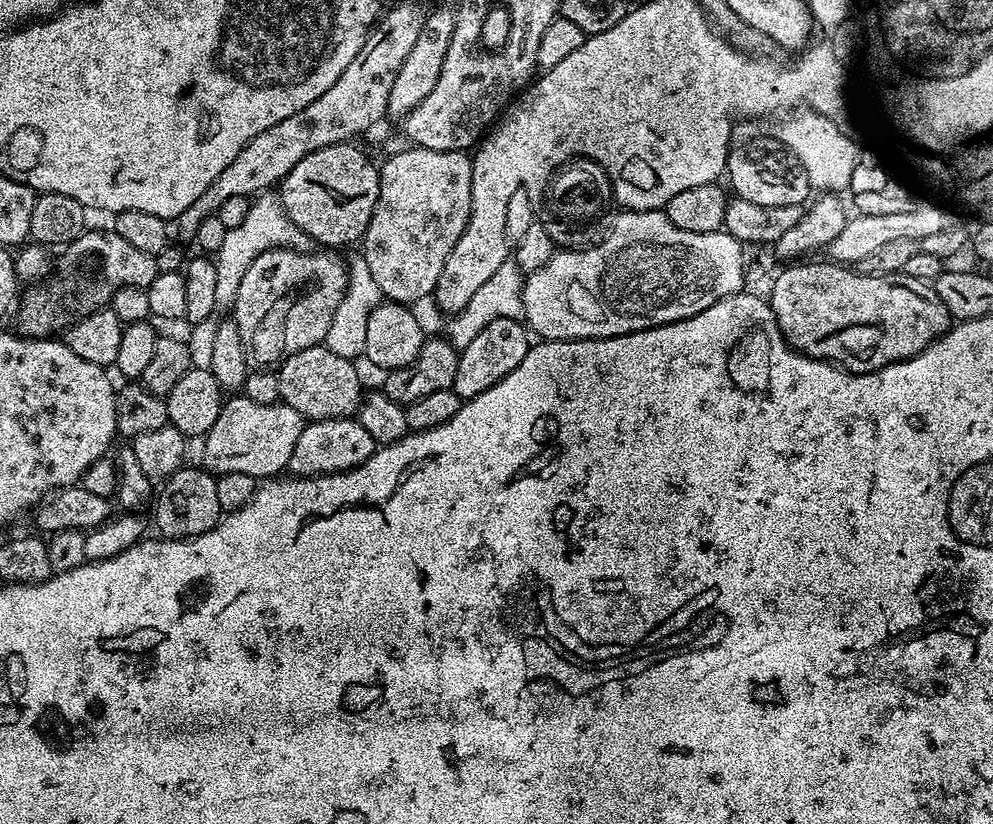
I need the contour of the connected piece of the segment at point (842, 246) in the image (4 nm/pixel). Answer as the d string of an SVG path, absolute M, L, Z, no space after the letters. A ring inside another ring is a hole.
M928 202L906 214L853 215L846 222L846 226L842 226L838 238L834 238L828 244L827 259L845 266L859 266L869 254L876 252L876 249L885 245L886 242L905 241L919 245L921 240L934 238L938 234L946 234L947 231L957 231L961 227L958 213L933 206L933 203Z

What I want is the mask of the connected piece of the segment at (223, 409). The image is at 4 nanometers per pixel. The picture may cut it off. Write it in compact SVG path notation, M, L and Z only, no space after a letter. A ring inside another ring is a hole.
M232 394L220 405L218 422L203 437L204 461L207 471L222 474L250 474L257 478L276 478L287 469L290 454L302 434L306 421L288 404L254 402L243 394Z

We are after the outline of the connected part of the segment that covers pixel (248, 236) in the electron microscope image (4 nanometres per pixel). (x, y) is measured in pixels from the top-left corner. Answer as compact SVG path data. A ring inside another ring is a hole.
M272 194L257 195L249 203L246 222L242 222L242 226L229 228L222 246L214 253L214 263L218 274L218 283L214 290L217 305L235 305L242 274L246 274L246 270L250 266L250 262L254 262L254 258L258 258L263 252L268 252L272 248L300 250L305 247L304 244L306 244L304 232L298 230L298 226L294 226L294 222L290 222L279 199Z

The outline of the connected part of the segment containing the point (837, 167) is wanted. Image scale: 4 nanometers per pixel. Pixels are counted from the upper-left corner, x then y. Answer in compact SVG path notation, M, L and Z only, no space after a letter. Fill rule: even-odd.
M800 110L784 124L778 133L781 145L792 149L792 157L804 168L809 185L824 194L840 194L850 182L850 174L854 174L854 166L858 155L858 147L851 135L841 132L836 125L824 116L811 110Z

